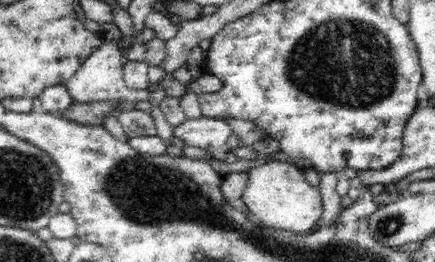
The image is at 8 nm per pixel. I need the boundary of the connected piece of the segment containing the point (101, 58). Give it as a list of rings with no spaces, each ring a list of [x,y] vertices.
[[[102,37],[102,43],[81,63],[72,77],[63,82],[73,97],[73,102],[95,103],[114,100],[124,107],[132,107],[139,100],[147,100],[149,98],[147,89],[133,90],[125,83],[122,75],[124,59],[124,49],[121,49],[119,43]]]

